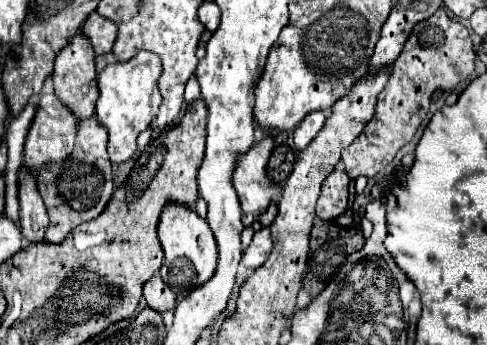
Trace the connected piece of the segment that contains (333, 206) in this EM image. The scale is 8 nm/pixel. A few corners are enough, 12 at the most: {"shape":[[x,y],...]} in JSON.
{"shape":[[342,164],[324,180],[316,216],[332,222],[348,210],[350,178]]}

